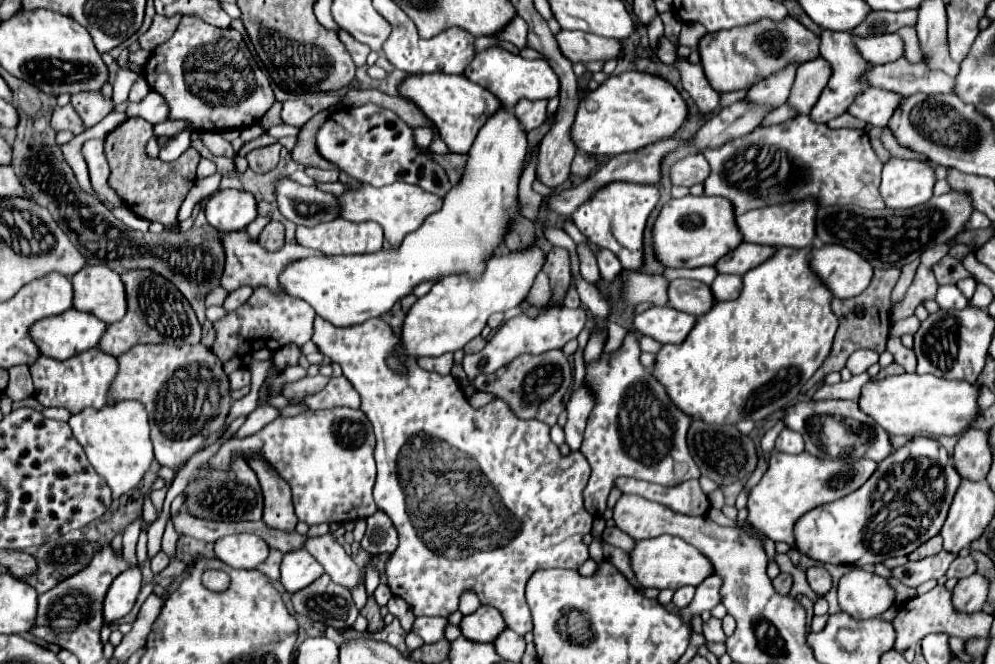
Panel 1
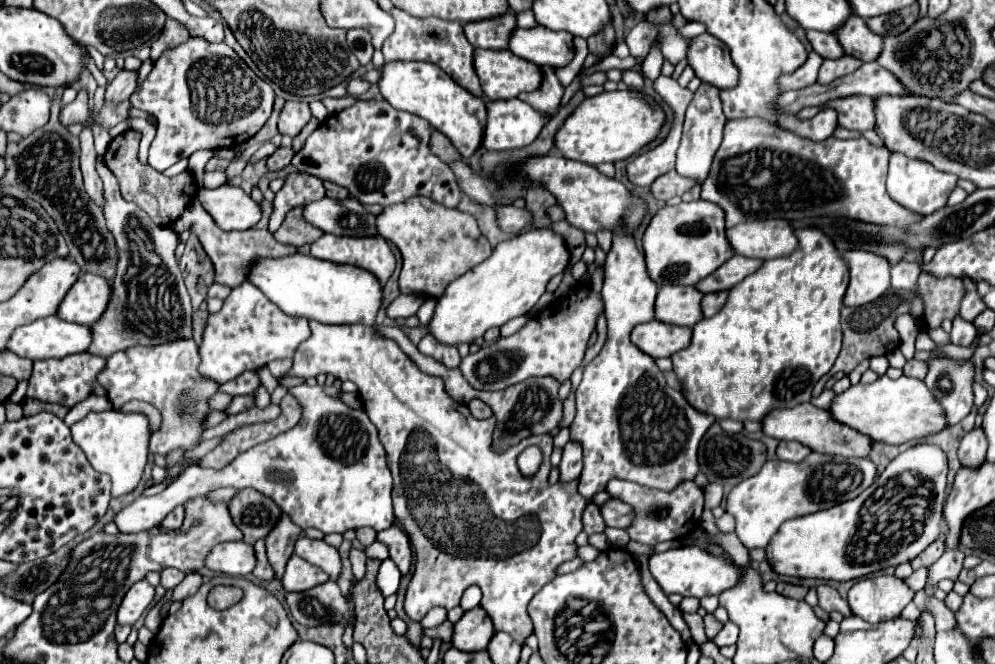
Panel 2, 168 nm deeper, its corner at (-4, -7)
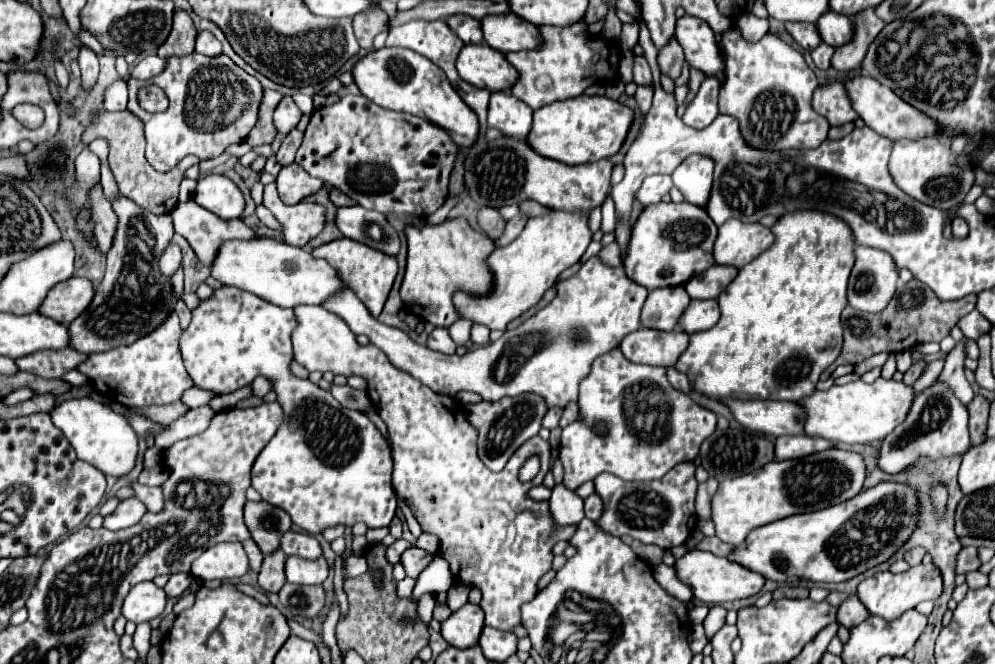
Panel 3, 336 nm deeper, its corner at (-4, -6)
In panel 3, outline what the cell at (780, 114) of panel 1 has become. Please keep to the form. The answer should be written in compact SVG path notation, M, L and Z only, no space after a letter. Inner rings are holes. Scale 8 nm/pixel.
M831 83L825 87L823 85L817 87L811 97L811 107L819 115L823 115L831 125L853 123L859 117L855 115L855 109L851 107L851 99L843 83Z

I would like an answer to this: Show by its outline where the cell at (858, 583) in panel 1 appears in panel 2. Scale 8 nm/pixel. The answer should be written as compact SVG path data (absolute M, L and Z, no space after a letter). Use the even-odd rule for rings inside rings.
M871 573L849 590L849 606L855 616L869 624L893 620L913 600L915 592L895 575Z

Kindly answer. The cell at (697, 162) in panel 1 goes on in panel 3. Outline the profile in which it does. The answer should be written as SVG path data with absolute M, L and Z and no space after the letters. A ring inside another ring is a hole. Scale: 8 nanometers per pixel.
M651 175L643 181L641 189L637 191L637 199L643 205L651 205L651 203L659 203L663 199L663 195L669 193L669 189L673 187L671 175Z

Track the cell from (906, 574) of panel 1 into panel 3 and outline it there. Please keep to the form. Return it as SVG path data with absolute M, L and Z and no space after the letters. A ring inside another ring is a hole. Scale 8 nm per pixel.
M963 547L957 555L957 561L955 561L955 573L961 575L961 573L969 573L969 571L975 571L979 567L979 559L977 559L977 549L975 547Z

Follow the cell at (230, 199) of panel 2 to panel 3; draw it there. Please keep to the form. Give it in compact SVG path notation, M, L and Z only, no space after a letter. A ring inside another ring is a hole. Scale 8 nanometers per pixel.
M205 175L197 181L195 203L209 209L217 217L229 221L239 219L245 211L245 199L239 187L225 175Z

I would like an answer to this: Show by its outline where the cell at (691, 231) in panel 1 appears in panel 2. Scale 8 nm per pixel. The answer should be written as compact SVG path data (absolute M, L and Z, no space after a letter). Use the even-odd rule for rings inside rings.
M703 200L663 206L647 224L643 252L647 274L655 284L697 284L733 256L725 236L725 212L717 204Z

